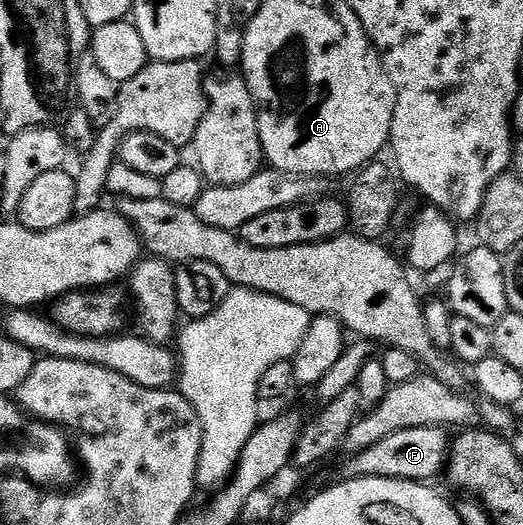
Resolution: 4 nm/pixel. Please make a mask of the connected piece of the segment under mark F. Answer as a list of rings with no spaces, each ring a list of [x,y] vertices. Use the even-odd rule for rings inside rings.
[[[415,426],[415,430],[399,430],[399,434],[387,434],[387,438],[375,442],[368,450],[359,450],[354,456],[346,455],[341,464],[341,480],[375,478],[395,478],[396,480],[415,480],[433,482],[437,475],[444,473],[449,459],[451,436],[444,428]]]

